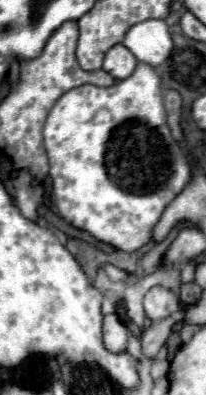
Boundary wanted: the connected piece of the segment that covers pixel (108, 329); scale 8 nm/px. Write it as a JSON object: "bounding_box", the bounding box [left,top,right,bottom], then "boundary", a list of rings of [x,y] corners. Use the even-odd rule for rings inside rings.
{"bounding_box":[103,315,127,353],"boundary":[[[117,315],[103,317],[103,343],[113,353],[127,349],[127,329]]]}

